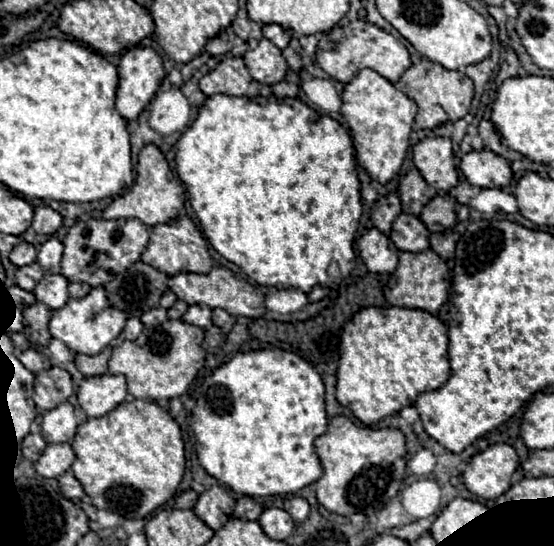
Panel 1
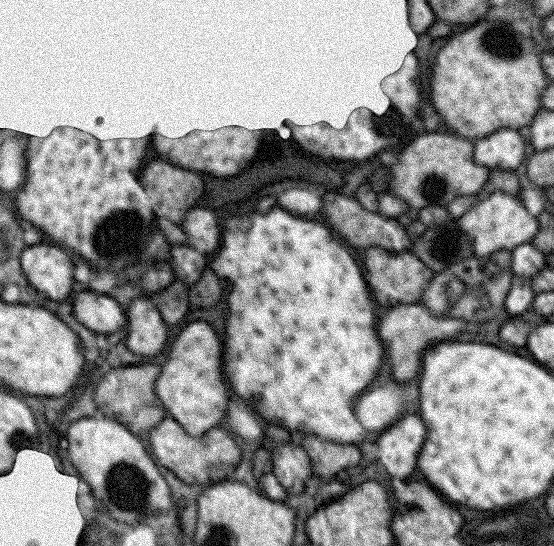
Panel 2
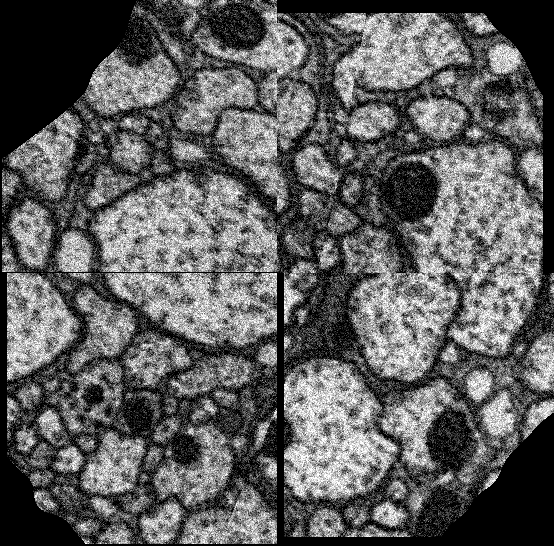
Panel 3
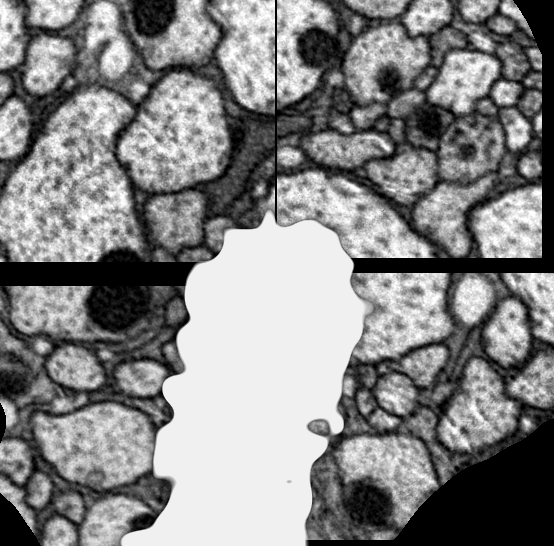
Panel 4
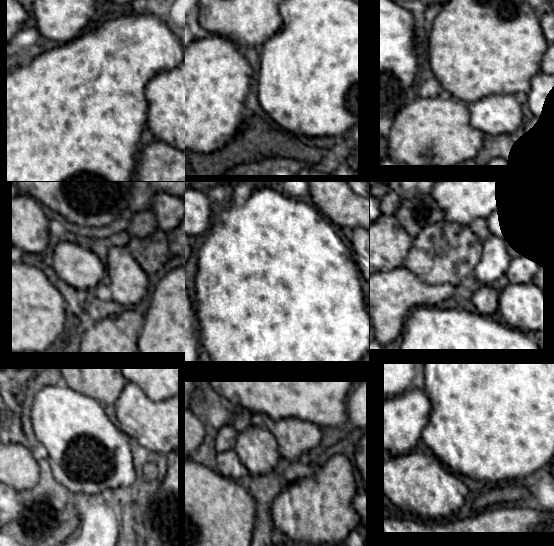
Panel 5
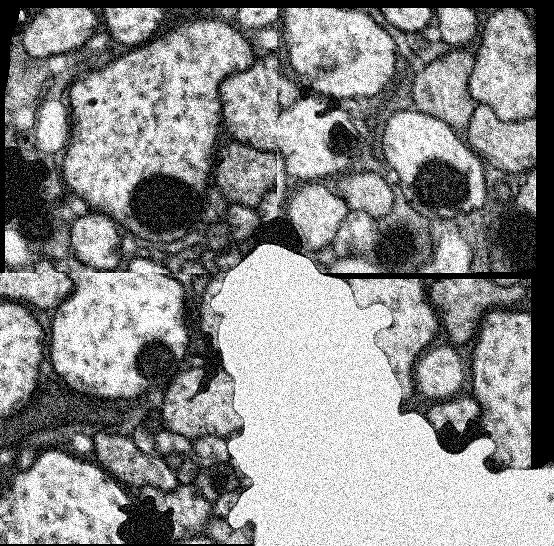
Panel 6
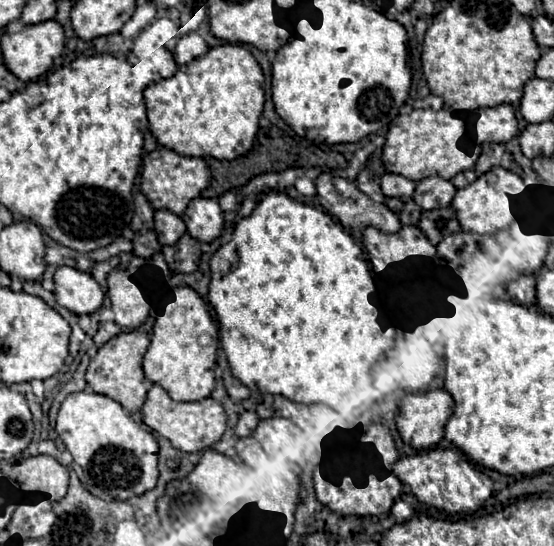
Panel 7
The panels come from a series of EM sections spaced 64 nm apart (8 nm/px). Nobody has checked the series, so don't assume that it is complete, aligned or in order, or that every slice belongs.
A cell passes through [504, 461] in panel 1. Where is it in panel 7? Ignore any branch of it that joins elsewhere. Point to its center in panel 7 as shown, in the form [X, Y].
[107, 7]

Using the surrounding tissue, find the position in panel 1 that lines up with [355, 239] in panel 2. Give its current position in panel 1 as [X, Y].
[223, 276]

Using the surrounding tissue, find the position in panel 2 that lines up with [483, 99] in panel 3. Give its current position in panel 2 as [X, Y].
[2, 255]

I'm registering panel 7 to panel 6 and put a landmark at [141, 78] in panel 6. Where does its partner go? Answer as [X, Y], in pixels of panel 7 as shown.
[38, 112]

